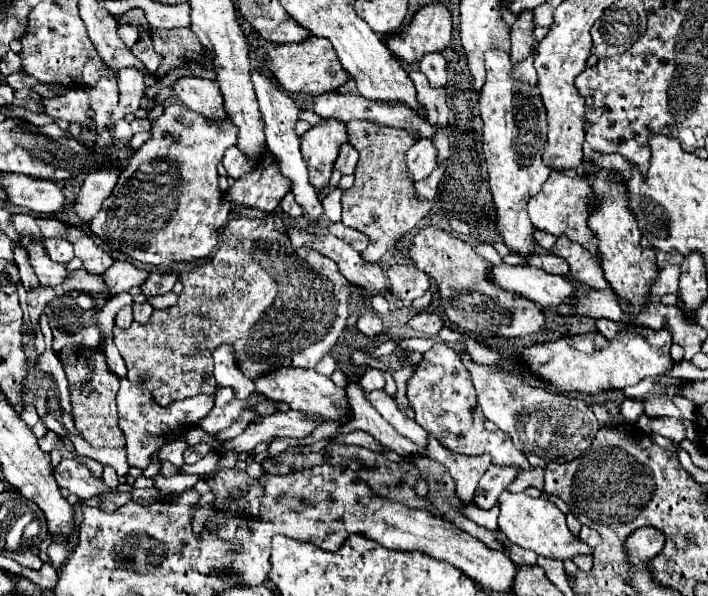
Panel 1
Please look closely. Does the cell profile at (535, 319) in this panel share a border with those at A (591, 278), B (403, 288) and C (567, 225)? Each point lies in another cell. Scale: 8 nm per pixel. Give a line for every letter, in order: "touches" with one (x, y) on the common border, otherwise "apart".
A: apart
B: touches (423, 271)
C: apart

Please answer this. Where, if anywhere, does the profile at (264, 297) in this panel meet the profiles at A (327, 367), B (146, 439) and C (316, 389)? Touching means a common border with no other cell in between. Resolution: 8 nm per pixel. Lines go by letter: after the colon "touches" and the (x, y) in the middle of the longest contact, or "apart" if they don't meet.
A: touches (321, 359)
B: touches (167, 404)
C: touches (280, 367)

